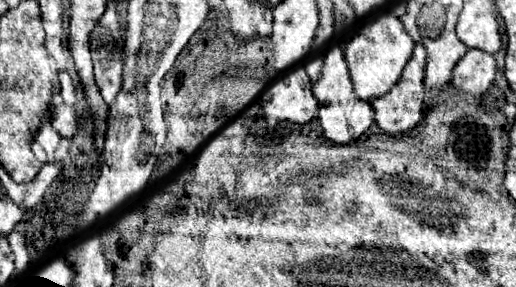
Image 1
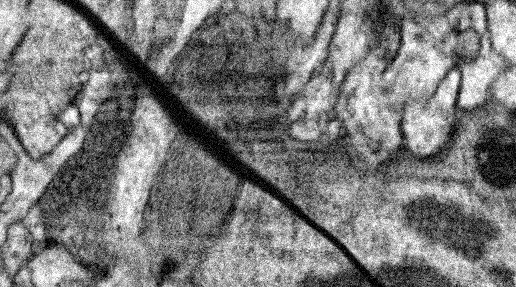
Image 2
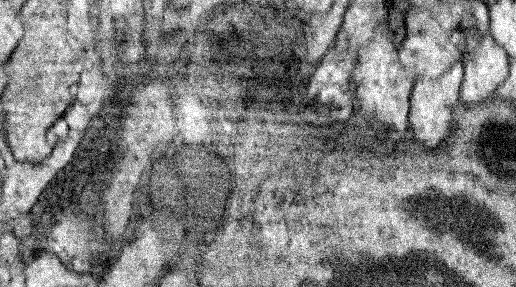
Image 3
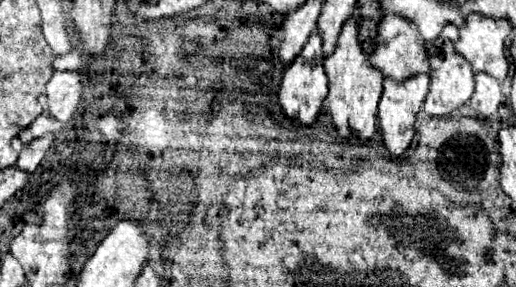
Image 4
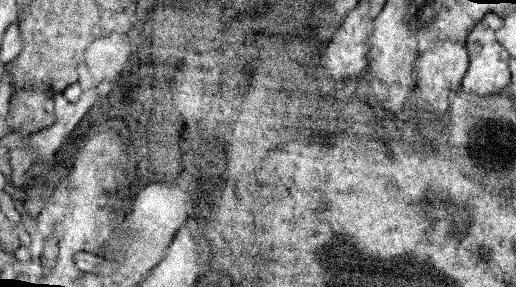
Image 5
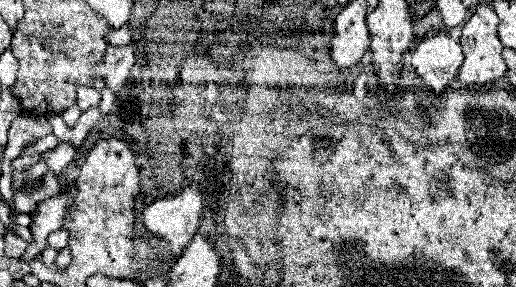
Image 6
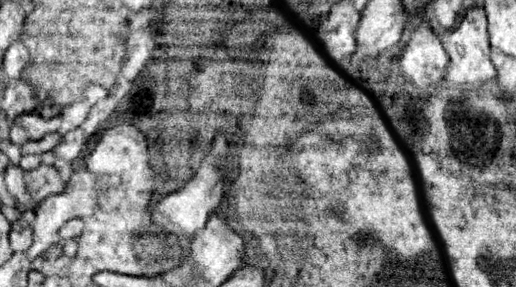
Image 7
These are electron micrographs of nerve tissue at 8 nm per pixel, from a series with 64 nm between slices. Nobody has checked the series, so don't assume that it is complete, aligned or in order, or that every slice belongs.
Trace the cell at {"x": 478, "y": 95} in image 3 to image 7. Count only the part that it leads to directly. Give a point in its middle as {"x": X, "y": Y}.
{"x": 468, "y": 48}

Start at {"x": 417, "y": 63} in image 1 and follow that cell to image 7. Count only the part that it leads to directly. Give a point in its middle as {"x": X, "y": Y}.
{"x": 424, "y": 60}

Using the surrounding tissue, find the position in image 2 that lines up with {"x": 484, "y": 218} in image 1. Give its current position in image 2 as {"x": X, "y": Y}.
{"x": 510, "y": 237}

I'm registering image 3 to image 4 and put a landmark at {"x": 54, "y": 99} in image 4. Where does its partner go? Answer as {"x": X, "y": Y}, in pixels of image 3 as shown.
{"x": 88, "y": 87}

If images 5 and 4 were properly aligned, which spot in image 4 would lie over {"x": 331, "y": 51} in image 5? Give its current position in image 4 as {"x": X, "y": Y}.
{"x": 293, "y": 71}

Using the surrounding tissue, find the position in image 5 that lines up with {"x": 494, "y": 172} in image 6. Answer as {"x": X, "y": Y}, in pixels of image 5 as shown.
{"x": 491, "y": 178}

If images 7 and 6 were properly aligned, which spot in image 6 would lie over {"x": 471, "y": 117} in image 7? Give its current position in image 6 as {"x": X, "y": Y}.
{"x": 484, "y": 110}

